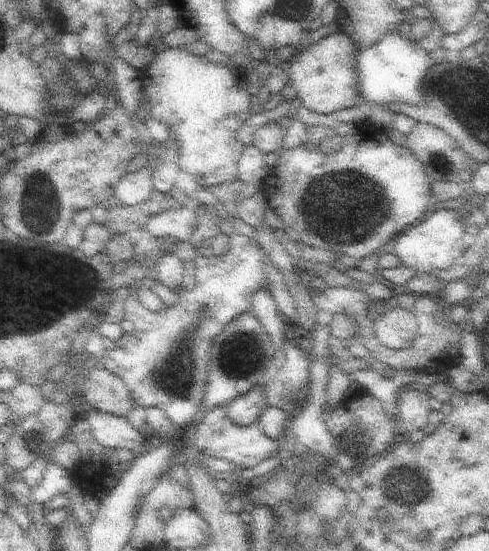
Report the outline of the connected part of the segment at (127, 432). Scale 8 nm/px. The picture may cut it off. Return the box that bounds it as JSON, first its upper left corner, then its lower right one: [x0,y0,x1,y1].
[79,407,151,459]

